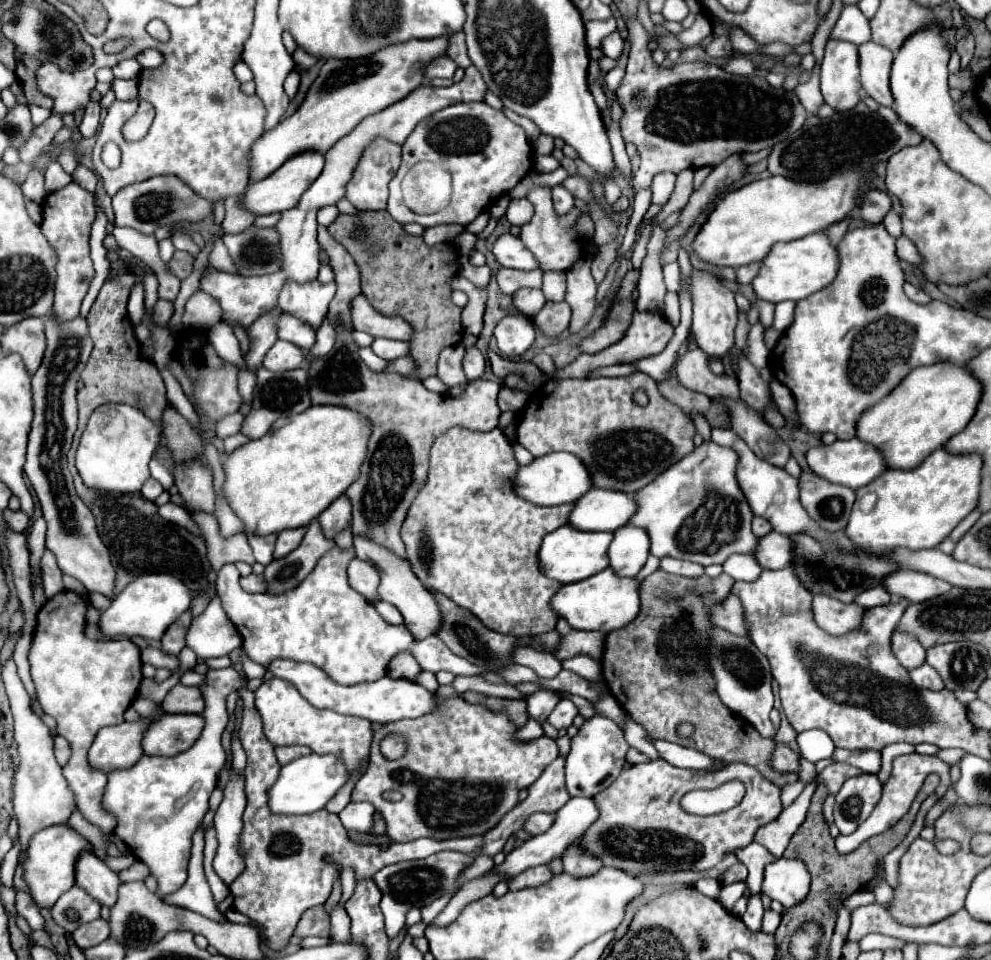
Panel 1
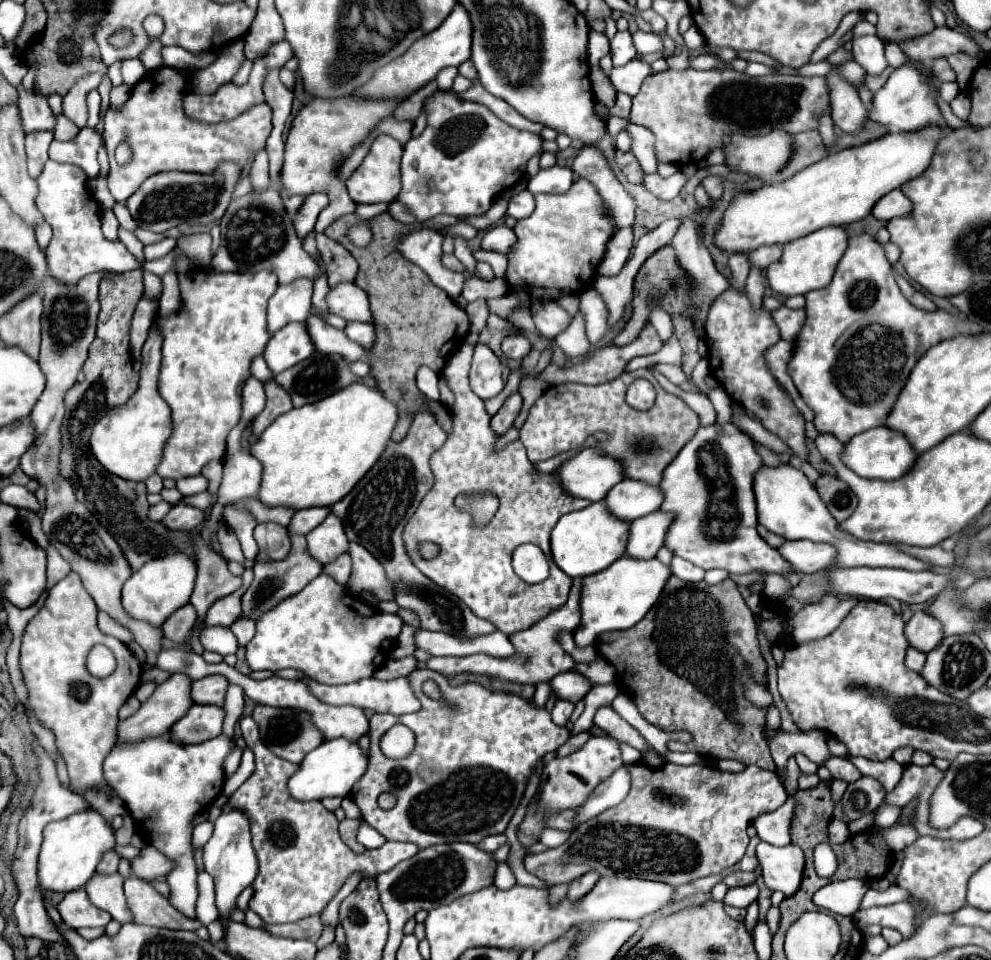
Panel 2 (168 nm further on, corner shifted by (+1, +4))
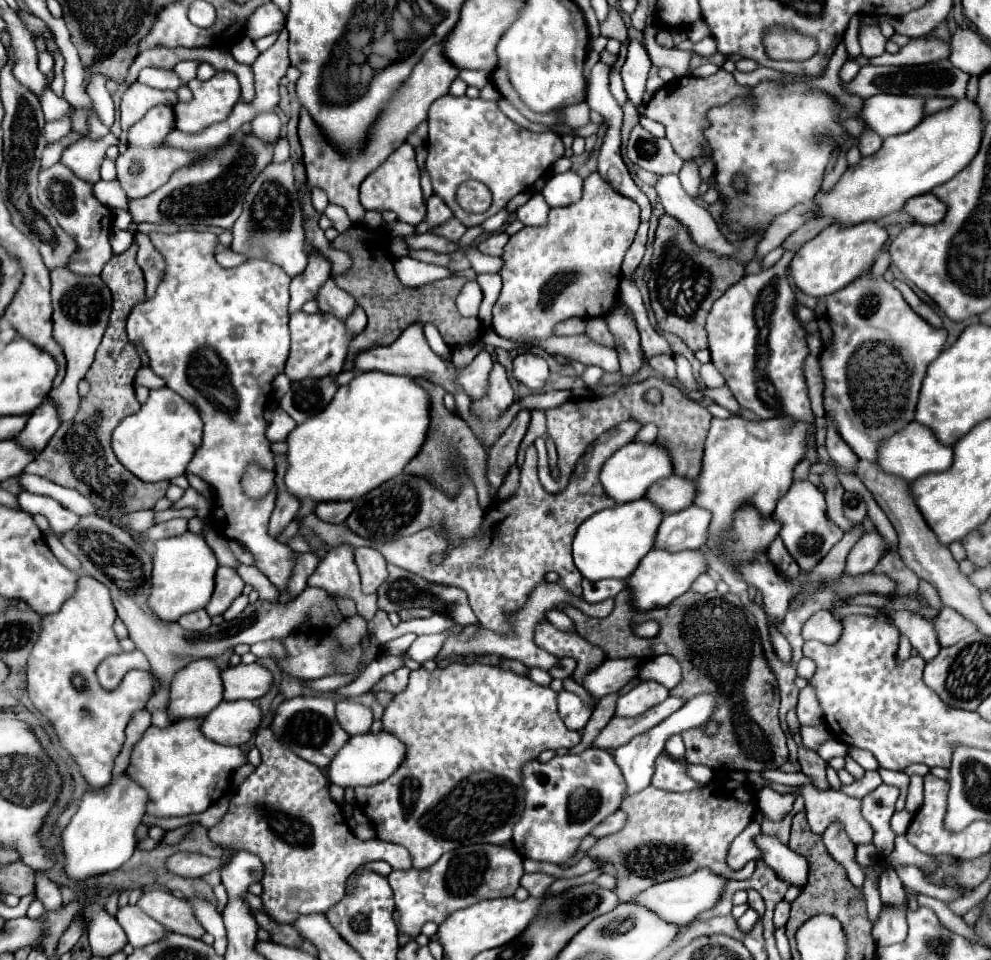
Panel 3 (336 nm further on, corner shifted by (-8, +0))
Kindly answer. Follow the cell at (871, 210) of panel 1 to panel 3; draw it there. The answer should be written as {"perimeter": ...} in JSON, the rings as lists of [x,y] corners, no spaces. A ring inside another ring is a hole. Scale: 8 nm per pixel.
{"perimeter":[[[922,194],[914,196],[906,202],[904,212],[916,222],[916,224],[936,224],[946,214],[946,204],[940,202],[934,194]]]}

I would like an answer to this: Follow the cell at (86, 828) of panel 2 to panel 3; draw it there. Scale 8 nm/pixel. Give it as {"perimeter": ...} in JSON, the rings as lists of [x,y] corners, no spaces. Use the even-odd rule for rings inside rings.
{"perimeter":[[[126,774],[98,792],[84,794],[78,812],[62,832],[64,874],[74,882],[82,882],[86,878],[118,870],[136,848],[134,832],[146,812],[144,804],[146,792],[138,788]]]}

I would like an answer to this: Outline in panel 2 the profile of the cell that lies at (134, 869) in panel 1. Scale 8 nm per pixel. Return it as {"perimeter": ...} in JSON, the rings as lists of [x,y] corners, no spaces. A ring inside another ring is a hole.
{"perimeter":[[[151,844],[141,850],[141,854],[131,862],[131,872],[143,880],[155,880],[159,876],[167,876],[173,870],[175,862],[161,854]]]}

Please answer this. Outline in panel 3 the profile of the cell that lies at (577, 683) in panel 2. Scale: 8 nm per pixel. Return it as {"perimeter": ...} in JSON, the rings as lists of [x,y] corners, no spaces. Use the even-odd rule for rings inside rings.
{"perimeter":[[[604,660],[604,664],[590,674],[584,676],[582,686],[586,692],[594,698],[602,698],[606,694],[618,692],[622,686],[628,684],[630,678],[634,678],[640,670],[642,662],[634,666],[634,662],[622,662],[622,660]]]}

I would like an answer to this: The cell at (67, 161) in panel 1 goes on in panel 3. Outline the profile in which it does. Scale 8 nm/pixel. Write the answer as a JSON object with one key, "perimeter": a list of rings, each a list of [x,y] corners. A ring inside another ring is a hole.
{"perimeter":[[[106,134],[102,138],[84,136],[64,148],[60,162],[64,166],[70,166],[70,170],[80,178],[84,178],[86,182],[94,184],[100,180],[100,166],[106,148],[112,144],[118,144],[118,138],[114,134]]]}

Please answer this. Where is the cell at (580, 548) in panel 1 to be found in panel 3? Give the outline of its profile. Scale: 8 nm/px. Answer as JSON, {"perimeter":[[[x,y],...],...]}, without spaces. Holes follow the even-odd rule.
{"perimeter":[[[646,498],[616,504],[614,508],[602,510],[592,518],[584,520],[574,536],[572,556],[574,564],[580,570],[582,578],[592,582],[604,578],[620,578],[624,580],[630,572],[636,570],[638,562],[652,550],[654,534],[662,522],[662,512]]]}

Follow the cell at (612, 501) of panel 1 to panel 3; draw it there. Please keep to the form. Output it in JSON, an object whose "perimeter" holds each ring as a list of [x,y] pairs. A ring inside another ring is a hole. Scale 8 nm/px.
{"perimeter":[[[678,476],[662,478],[654,482],[644,494],[656,508],[660,508],[664,514],[672,514],[678,510],[684,510],[694,500],[694,482]]]}

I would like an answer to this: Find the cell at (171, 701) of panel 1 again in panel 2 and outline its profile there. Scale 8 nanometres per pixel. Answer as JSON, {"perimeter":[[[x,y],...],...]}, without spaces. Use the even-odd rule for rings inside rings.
{"perimeter":[[[221,674],[205,676],[205,678],[193,682],[191,698],[193,698],[195,704],[215,704],[215,706],[223,706],[227,688],[229,688],[229,680],[225,676],[221,676]]]}

